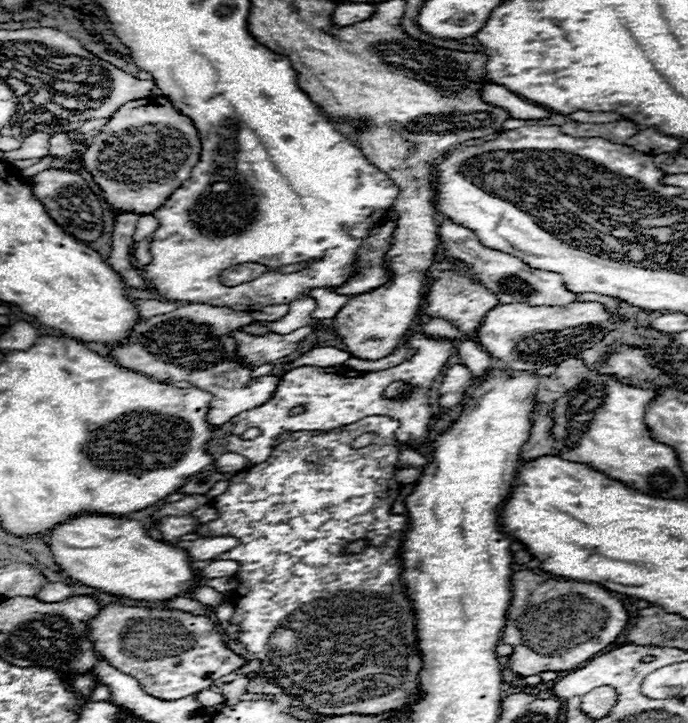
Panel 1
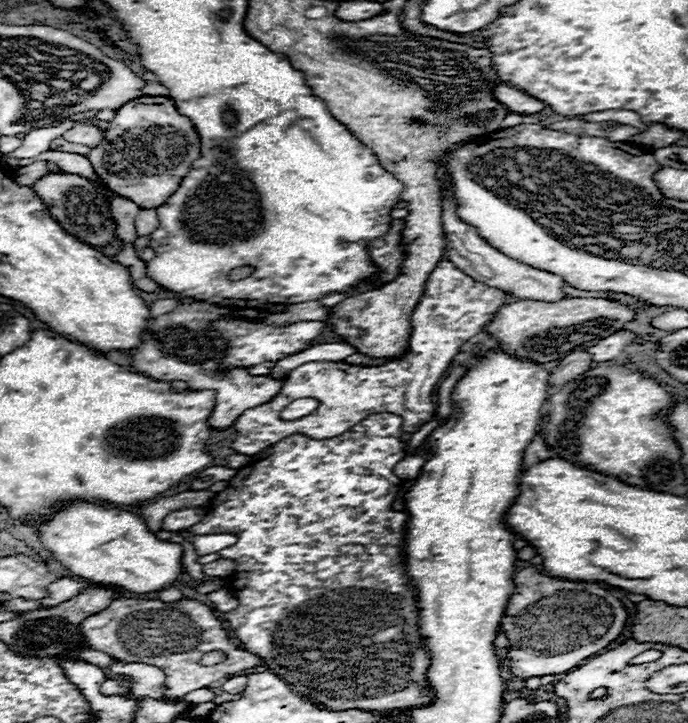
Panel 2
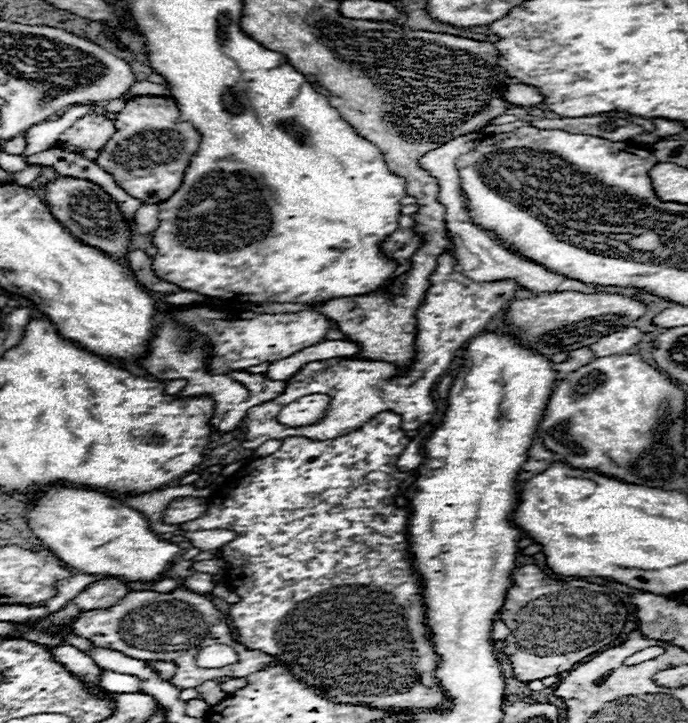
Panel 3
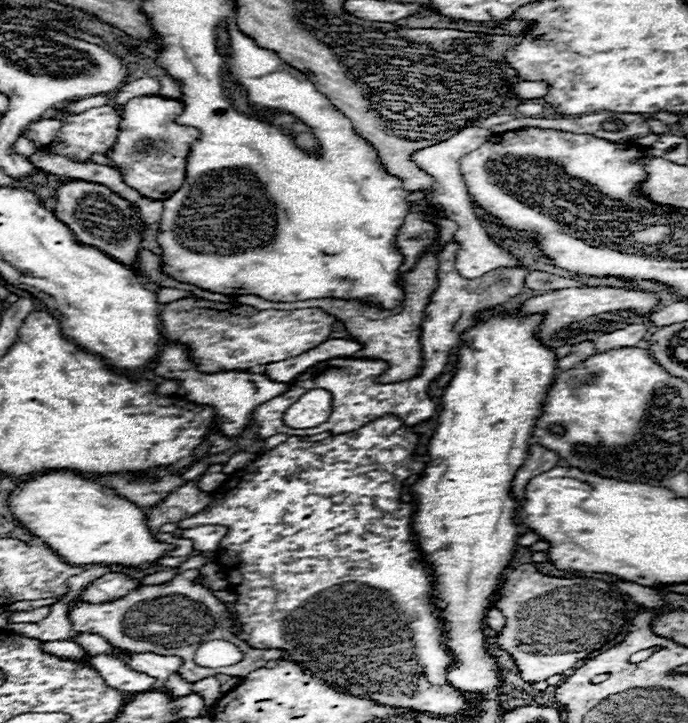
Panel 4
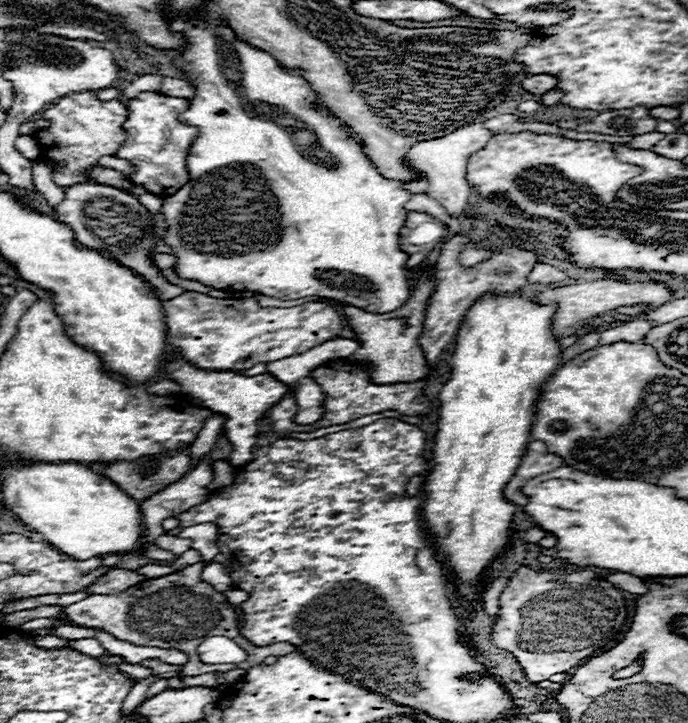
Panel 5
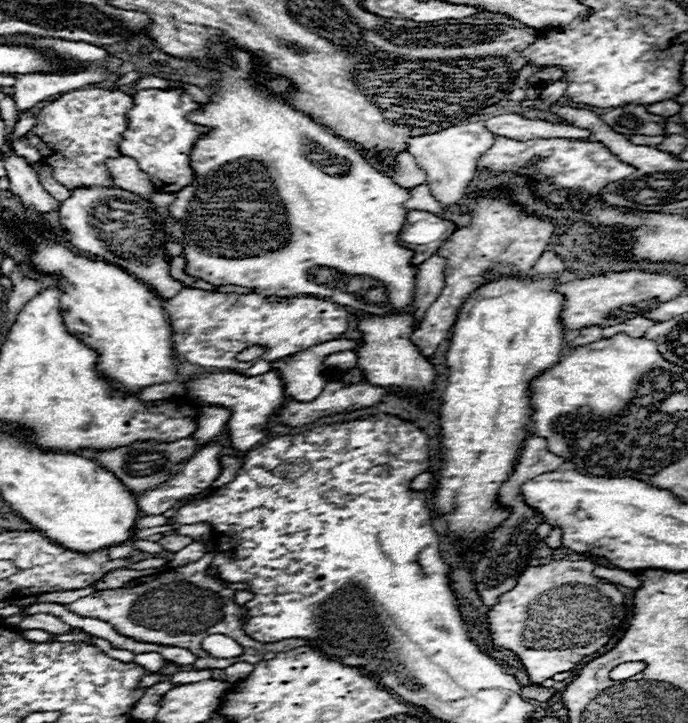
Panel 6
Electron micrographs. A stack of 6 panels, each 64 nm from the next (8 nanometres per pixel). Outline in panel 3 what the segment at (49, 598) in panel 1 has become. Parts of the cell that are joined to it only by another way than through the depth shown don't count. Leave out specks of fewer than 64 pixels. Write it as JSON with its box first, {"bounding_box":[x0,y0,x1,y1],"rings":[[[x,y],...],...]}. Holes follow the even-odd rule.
{"bounding_box":[44,574,98,613],"rings":[[[74,574],[70,578],[62,580],[60,584],[56,584],[56,590],[58,590],[56,596],[46,600],[44,606],[48,608],[49,613],[54,613],[54,610],[60,610],[60,606],[70,602],[76,594],[80,594],[80,590],[86,590],[94,580],[98,580],[98,576],[88,576],[88,574]]]}

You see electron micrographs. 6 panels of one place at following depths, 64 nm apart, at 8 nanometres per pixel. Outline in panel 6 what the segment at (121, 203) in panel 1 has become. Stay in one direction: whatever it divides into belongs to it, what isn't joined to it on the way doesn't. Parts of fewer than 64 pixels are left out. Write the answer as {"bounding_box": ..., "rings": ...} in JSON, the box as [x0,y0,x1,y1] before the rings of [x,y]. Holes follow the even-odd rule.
{"bounding_box":[120,90,206,192],"rings":[[[140,90],[134,94],[134,106],[126,114],[126,134],[120,142],[120,154],[134,158],[158,192],[178,192],[194,178],[190,150],[206,130],[188,122],[184,114],[196,108],[198,104],[192,96],[178,90]]]}

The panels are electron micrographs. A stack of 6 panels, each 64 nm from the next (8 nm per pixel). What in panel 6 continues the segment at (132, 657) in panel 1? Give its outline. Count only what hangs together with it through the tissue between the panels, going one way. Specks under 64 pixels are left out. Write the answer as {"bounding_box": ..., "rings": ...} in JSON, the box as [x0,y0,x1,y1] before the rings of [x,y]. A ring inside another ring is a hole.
{"bounding_box":[66,552,308,670],"rings":[[[216,552],[204,554],[198,562],[180,566],[170,572],[162,572],[144,586],[94,592],[86,598],[80,598],[80,600],[68,604],[66,608],[82,618],[96,618],[96,620],[108,622],[120,636],[132,638],[136,642],[186,648],[196,656],[196,662],[192,664],[194,670],[212,670],[212,668],[224,670],[236,662],[234,658],[232,660],[210,658],[200,648],[202,640],[210,634],[224,634],[224,636],[234,638],[244,648],[242,660],[248,664],[262,662],[266,652],[278,654],[278,652],[294,650],[294,648],[308,644],[308,640],[298,640],[298,638],[288,638],[288,640],[280,640],[280,642],[272,642],[272,644],[262,644],[262,642],[248,638],[242,630],[242,626],[244,626],[242,608],[234,602],[234,590],[222,588],[220,582],[206,576],[206,570],[210,568],[214,554]]]}

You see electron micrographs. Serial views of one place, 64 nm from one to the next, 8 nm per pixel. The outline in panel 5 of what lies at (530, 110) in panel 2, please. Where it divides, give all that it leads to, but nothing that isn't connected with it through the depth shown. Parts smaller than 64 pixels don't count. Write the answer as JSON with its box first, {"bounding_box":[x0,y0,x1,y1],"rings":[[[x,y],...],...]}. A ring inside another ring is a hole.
{"bounding_box":[520,74,556,96],"rings":[[[540,74],[540,76],[532,76],[532,78],[526,78],[522,80],[520,84],[528,94],[536,94],[536,96],[542,96],[544,92],[552,90],[556,86],[556,78],[552,76],[546,76],[546,74]]]}

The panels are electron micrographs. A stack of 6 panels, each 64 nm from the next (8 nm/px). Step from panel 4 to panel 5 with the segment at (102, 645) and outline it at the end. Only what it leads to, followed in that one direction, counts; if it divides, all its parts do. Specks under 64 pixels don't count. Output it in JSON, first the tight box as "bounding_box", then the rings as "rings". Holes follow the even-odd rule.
{"bounding_box":[56,626,96,640],"rings":[[[62,626],[56,630],[56,636],[68,638],[68,640],[80,640],[82,638],[96,638],[96,633],[92,629],[76,628],[76,626]]]}

